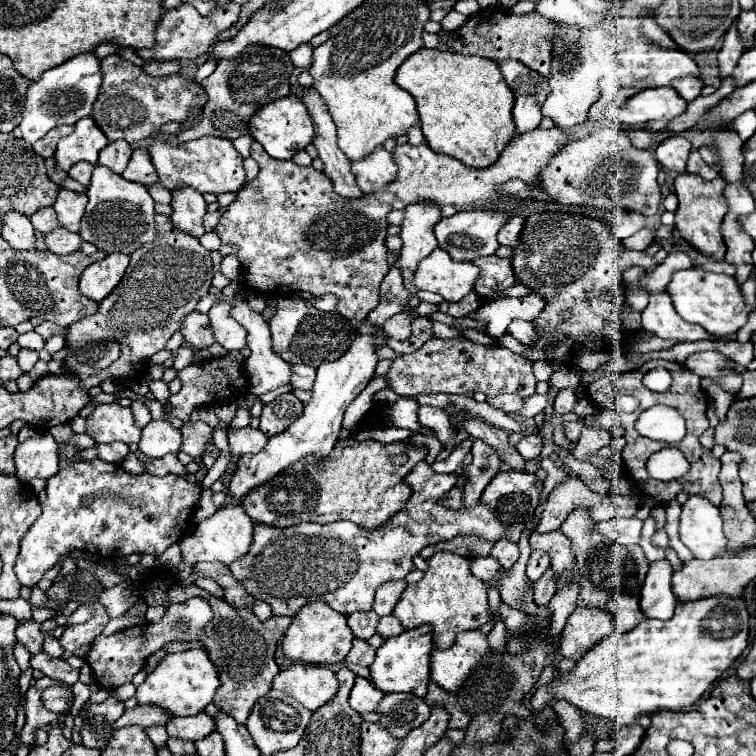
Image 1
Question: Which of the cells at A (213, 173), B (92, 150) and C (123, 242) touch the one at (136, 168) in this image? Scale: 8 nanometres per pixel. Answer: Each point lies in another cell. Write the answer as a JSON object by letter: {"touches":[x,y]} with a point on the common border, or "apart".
{"A":{"touches":[153,164]},"B":"apart","C":{"touches":[132,181]}}

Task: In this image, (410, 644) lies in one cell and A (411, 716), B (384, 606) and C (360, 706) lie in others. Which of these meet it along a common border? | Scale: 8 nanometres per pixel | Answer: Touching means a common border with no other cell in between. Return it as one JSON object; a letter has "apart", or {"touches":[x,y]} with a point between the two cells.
{"A":{"touches":[405,692]},"B":"apart","C":{"touches":[376,687]}}

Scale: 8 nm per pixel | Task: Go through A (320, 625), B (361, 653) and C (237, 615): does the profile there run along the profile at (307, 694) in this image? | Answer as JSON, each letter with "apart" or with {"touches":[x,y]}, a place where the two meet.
{"A":{"touches":[307,662]},"B":"apart","C":{"touches":[273,678]}}

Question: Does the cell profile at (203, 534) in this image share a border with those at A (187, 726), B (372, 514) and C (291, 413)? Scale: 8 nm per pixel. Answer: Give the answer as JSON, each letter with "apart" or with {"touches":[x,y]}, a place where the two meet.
{"A":"apart","B":{"touches":[246,513]},"C":"apart"}

